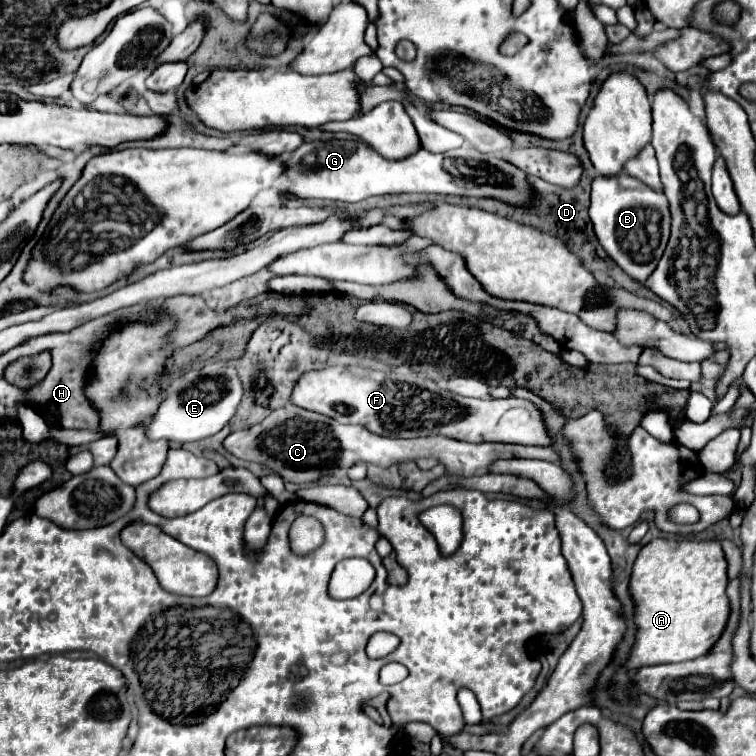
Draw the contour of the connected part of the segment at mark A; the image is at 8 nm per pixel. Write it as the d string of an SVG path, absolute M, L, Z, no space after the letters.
M659 537L647 543L635 559L629 585L637 605L639 631L627 669L677 663L709 653L731 613L727 583L727 559L717 539Z

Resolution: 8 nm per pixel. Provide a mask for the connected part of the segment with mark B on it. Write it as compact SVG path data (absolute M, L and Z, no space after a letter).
M627 173L611 177L597 175L593 179L589 217L593 221L595 235L607 255L625 273L643 283L659 263L659 257L663 255L671 235L671 213L665 193L643 185L643 181Z

